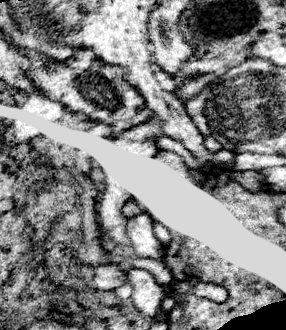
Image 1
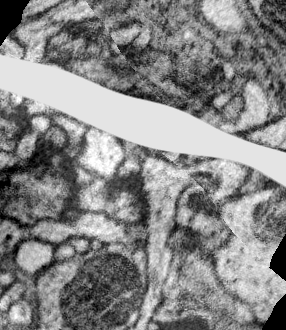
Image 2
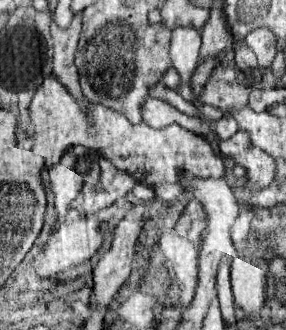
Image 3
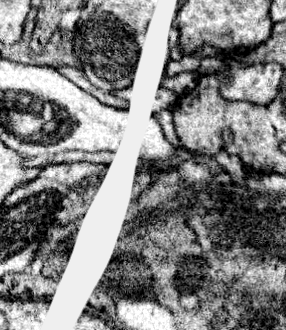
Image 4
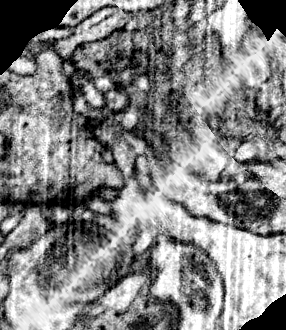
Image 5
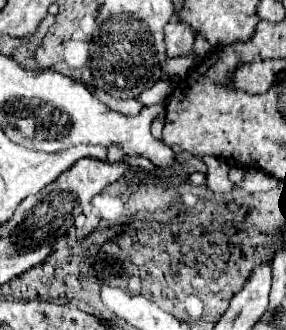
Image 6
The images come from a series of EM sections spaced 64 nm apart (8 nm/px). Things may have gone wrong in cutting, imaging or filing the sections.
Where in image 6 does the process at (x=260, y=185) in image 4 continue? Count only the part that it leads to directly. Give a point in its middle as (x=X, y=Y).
(x=256, y=181)

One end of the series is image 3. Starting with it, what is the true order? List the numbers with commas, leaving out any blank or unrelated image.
3, 2, 1, 5, 6, 4

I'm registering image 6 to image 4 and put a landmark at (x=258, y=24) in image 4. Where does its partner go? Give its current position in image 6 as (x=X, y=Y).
(x=243, y=20)

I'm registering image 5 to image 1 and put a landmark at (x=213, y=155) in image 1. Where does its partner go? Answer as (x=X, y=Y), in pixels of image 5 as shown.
(x=89, y=202)

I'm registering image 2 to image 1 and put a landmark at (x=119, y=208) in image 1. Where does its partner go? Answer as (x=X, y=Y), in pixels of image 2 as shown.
(x=139, y=166)

